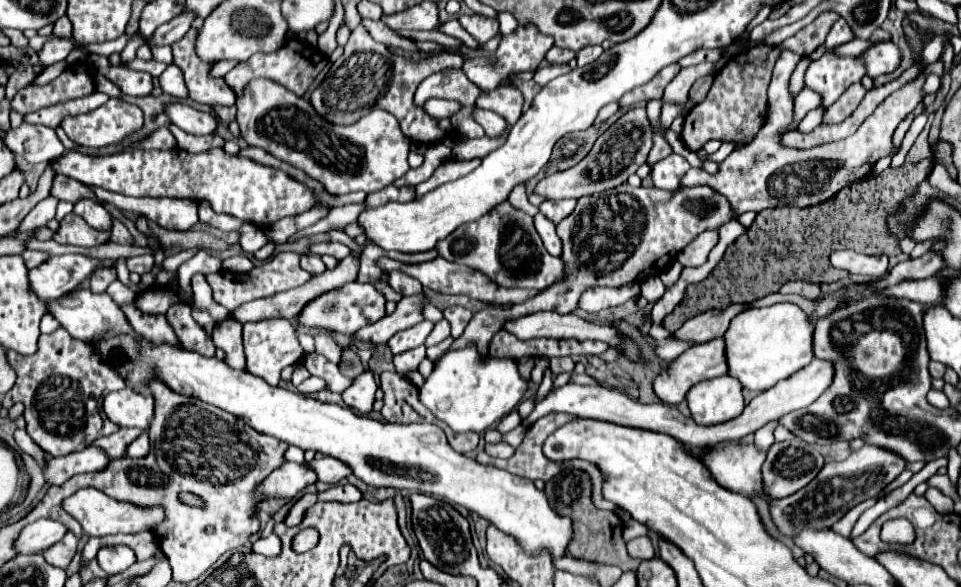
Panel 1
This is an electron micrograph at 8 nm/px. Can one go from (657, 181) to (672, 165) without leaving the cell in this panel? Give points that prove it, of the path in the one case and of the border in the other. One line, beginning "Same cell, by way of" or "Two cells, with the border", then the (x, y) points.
Same cell, by way of (657, 174)

